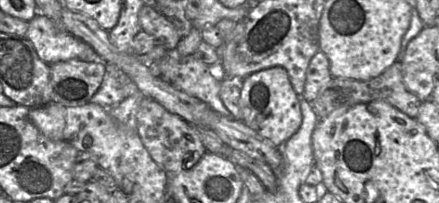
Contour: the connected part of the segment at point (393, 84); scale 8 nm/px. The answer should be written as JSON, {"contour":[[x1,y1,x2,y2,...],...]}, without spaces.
{"contour":[[395,61,382,74,368,81,333,77,310,104,317,117,322,119,336,110,345,110,356,104,372,101,385,101,412,118,417,117,419,107,422,103,415,94,406,88,402,75,401,62]]}

